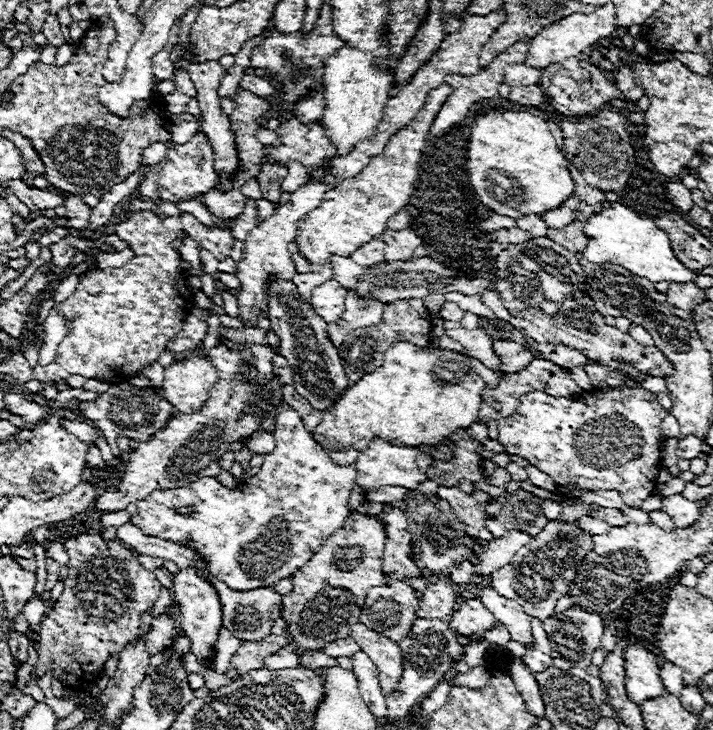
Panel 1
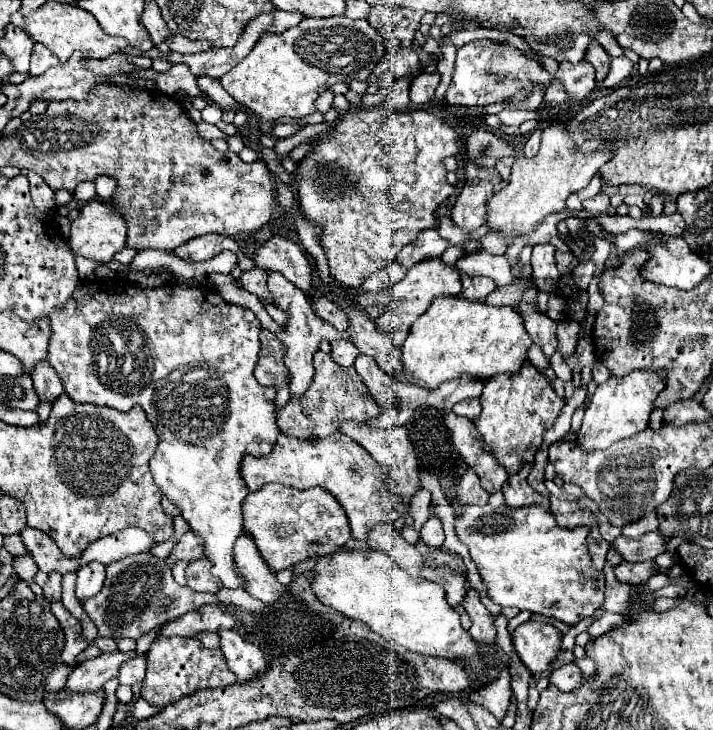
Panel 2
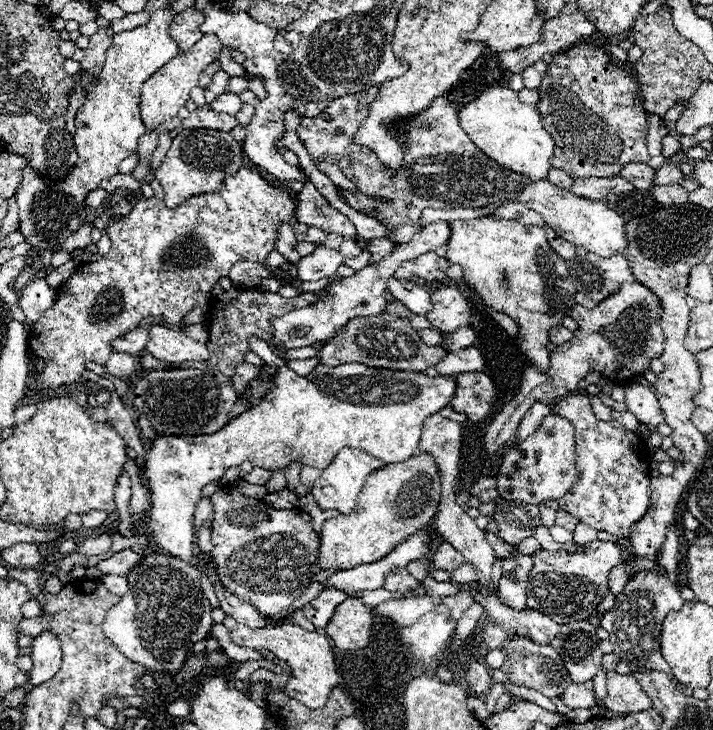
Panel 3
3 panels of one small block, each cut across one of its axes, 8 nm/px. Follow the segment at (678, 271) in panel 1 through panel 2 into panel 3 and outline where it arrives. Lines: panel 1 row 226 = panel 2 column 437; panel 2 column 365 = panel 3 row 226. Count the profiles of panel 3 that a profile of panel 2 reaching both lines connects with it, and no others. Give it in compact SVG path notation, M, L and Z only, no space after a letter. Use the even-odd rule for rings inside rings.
M370 86L358 94L332 100L328 108L322 110L322 114L314 118L302 118L298 138L302 140L314 164L334 164L344 172L344 176L348 176L350 182L356 184L356 192L338 188L344 196L344 202L362 214L370 214L374 210L374 218L390 230L390 240L394 244L406 244L422 228L420 214L424 208L478 208L492 202L516 200L526 208L536 210L544 222L554 228L554 232L558 232L558 236L602 258L610 258L626 246L624 220L602 200L576 196L570 190L562 190L546 180L532 182L528 176L500 166L474 146L474 142L460 128L456 110L442 96L432 100L426 112L392 124L392 136L398 142L404 142L402 170L394 176L380 164L370 148L354 144L352 140L356 130L362 126L362 120L366 120L368 106L376 94L378 88ZM374 196L388 198L390 202L374 200Z

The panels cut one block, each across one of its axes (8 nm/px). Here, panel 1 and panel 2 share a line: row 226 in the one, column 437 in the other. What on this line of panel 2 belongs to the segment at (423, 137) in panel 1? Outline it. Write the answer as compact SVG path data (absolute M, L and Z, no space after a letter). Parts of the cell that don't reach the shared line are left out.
M440 296L412 324L402 346L406 374L420 378L428 388L460 374L490 378L494 374L516 374L532 346L524 330L524 322L510 306L492 306L488 302L472 302L462 296Z

